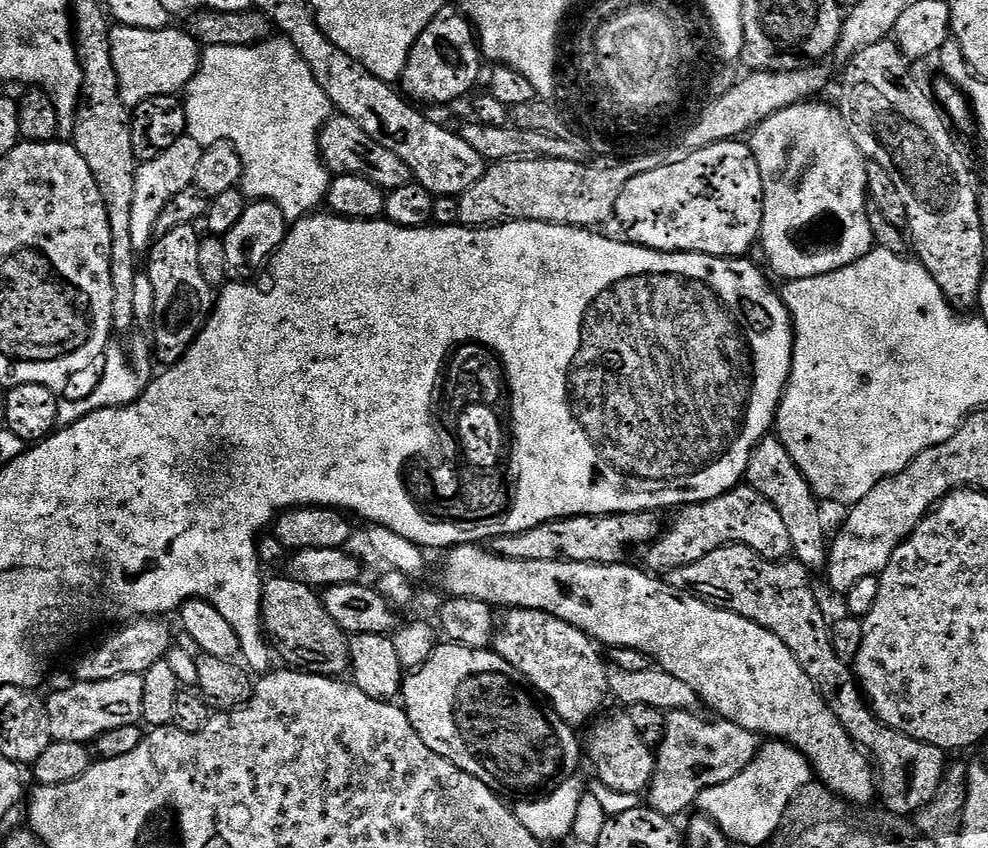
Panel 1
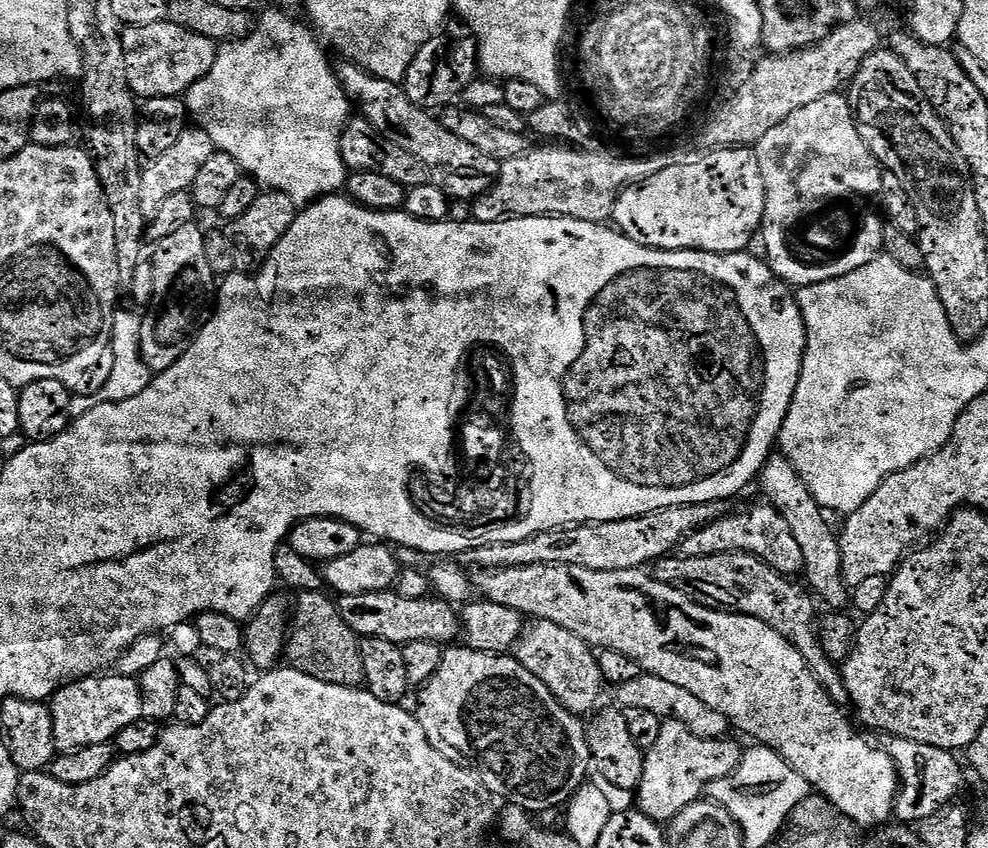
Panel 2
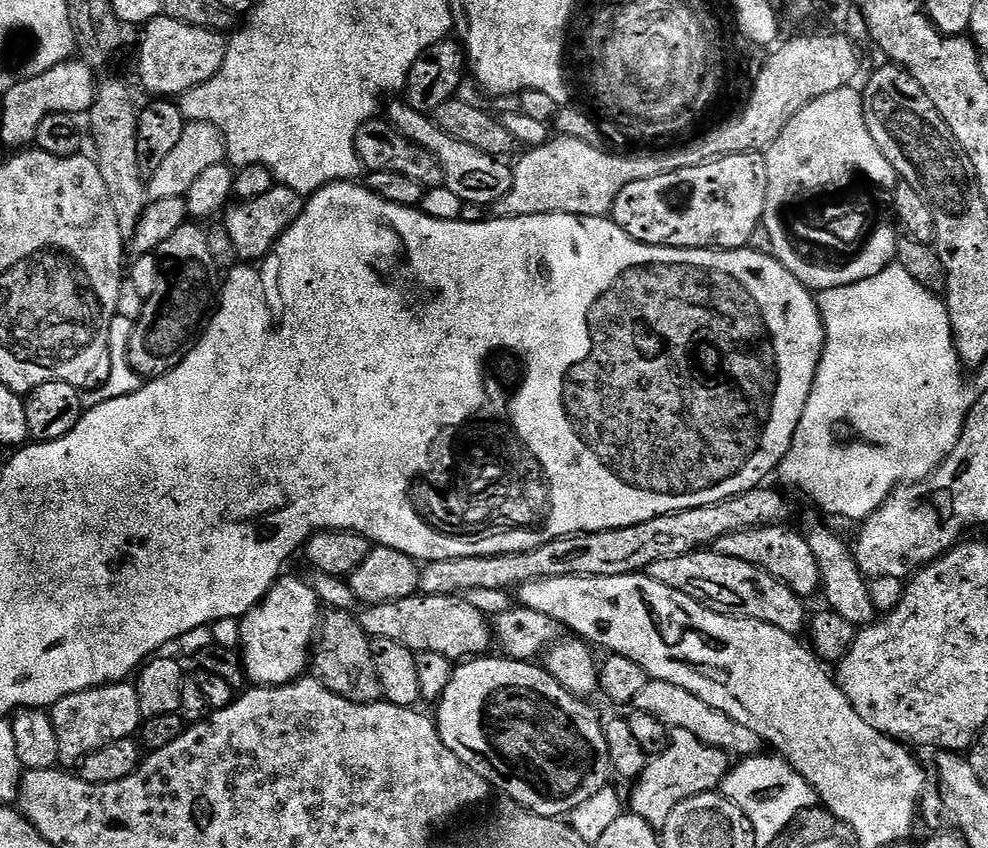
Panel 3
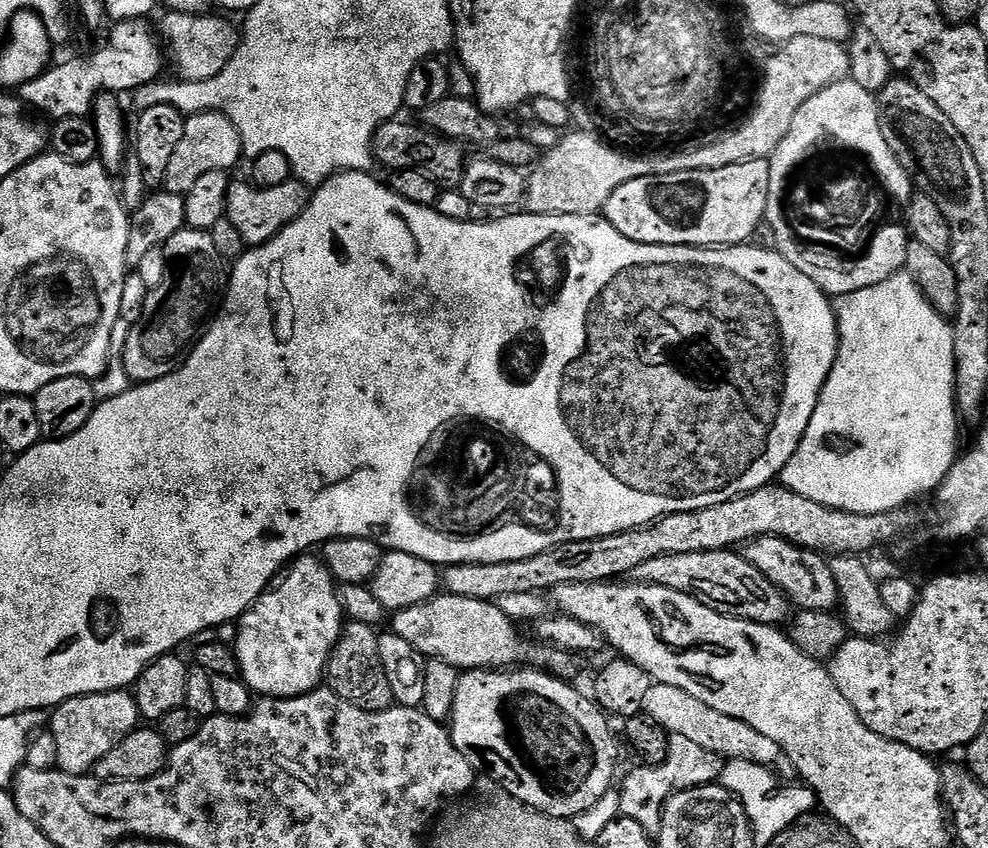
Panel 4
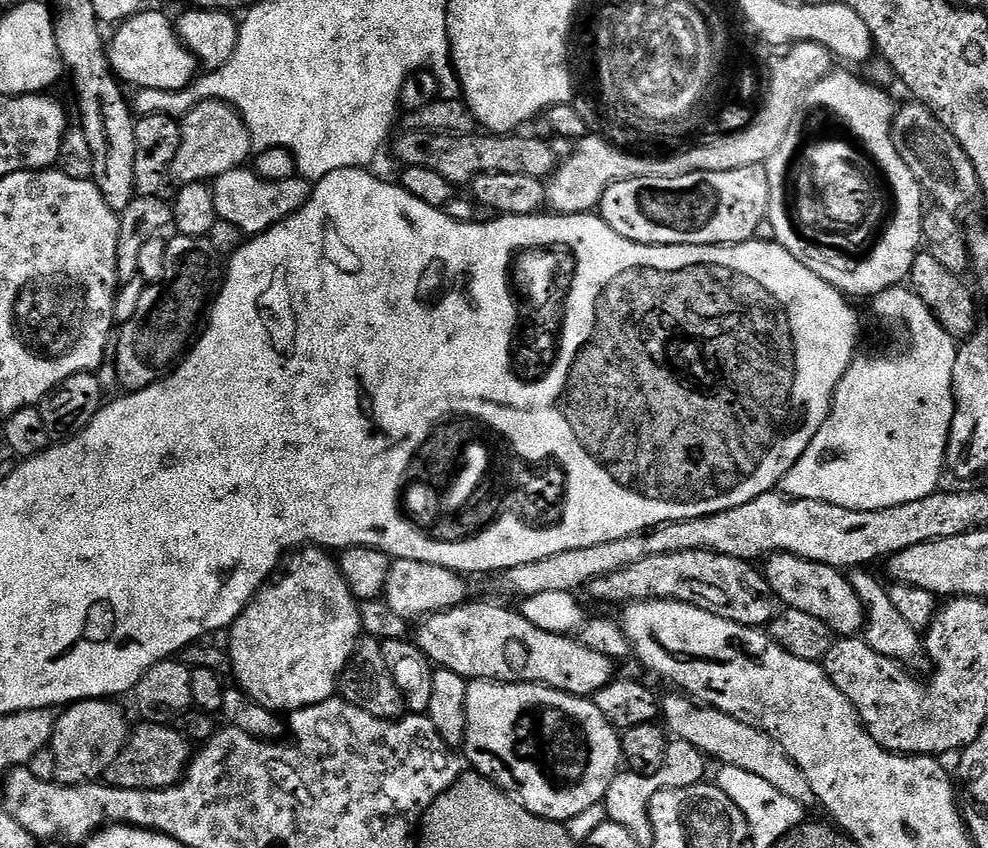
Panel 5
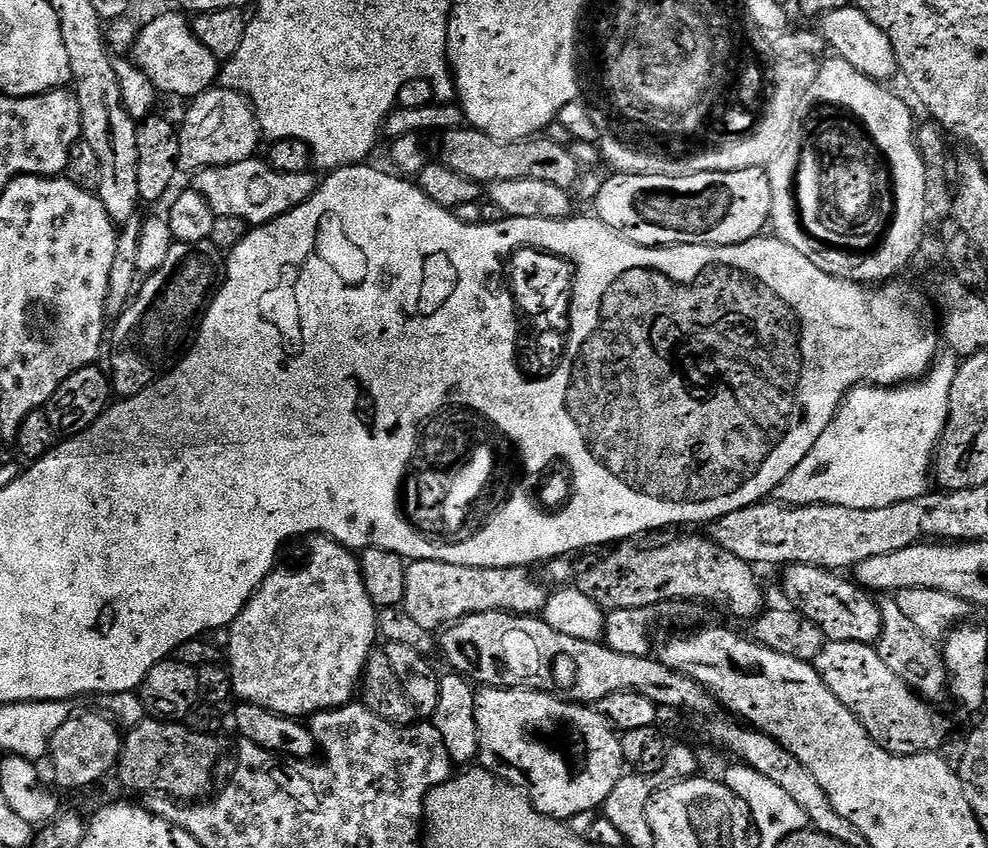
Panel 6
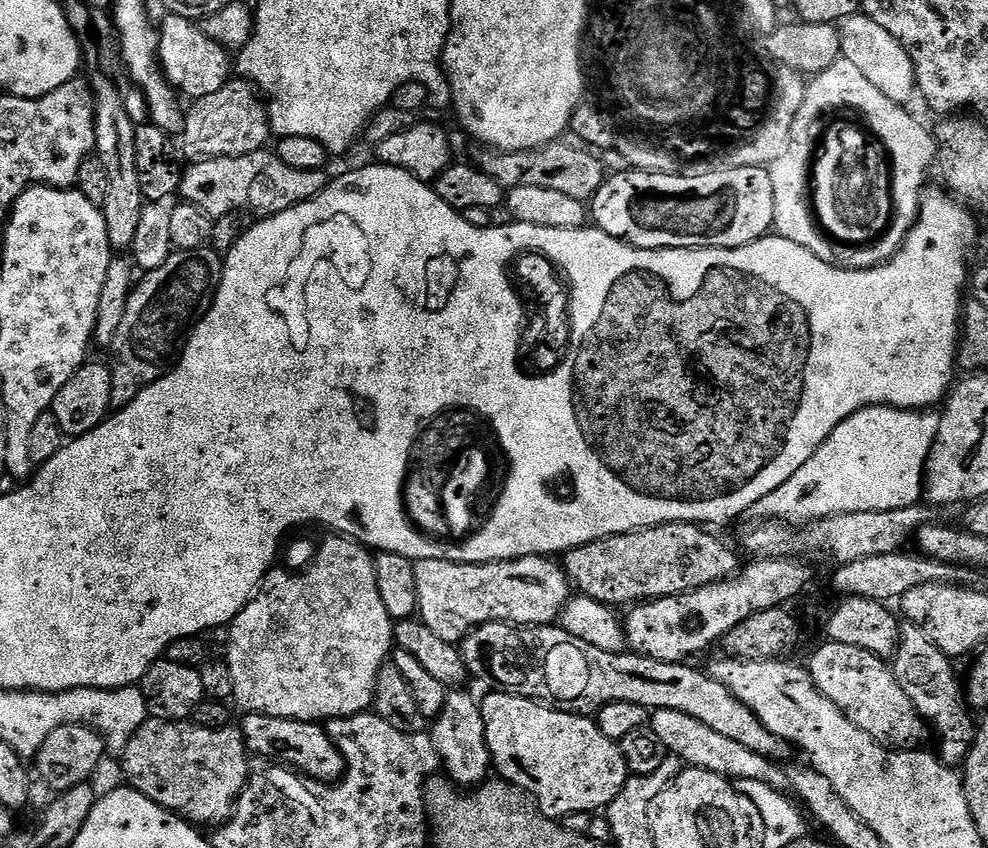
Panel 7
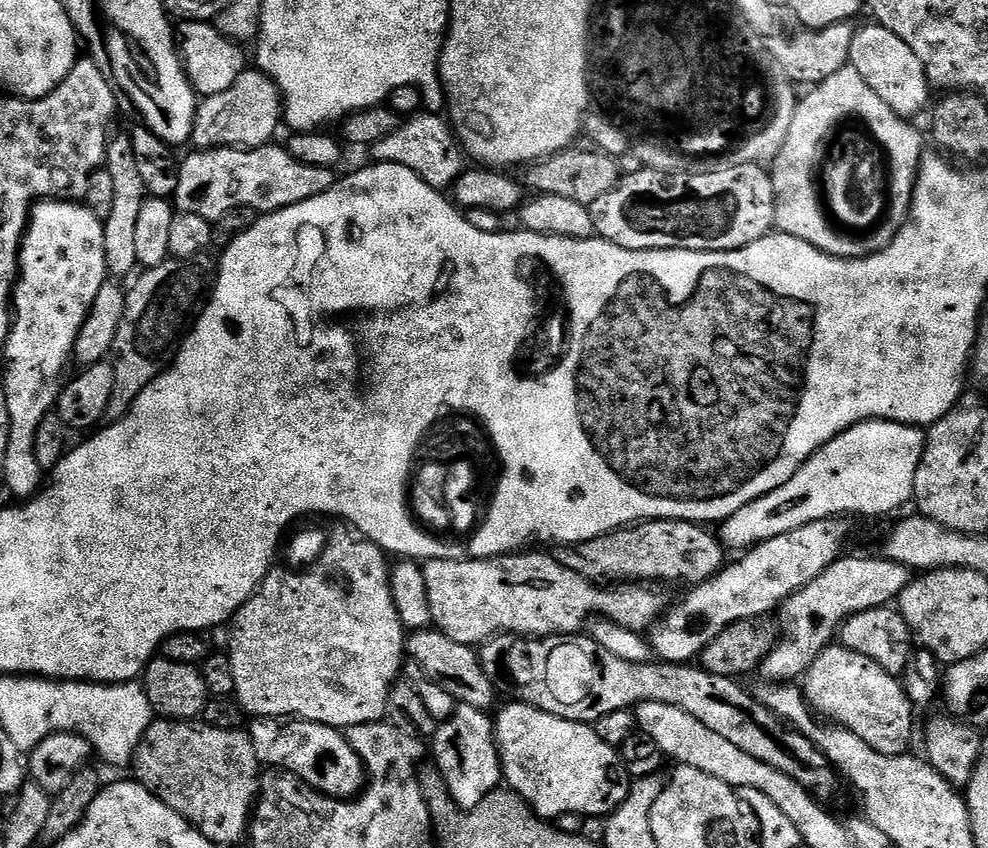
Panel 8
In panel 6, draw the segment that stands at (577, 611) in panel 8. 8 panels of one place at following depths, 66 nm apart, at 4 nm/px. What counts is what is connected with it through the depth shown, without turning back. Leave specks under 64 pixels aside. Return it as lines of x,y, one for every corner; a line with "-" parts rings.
413,560
404,569
402,609
431,634
458,623
464,616
479,612
511,612
518,616
531,616
543,609
550,592
537,577
536,581
526,569
520,567
524,566
463,568
450,562

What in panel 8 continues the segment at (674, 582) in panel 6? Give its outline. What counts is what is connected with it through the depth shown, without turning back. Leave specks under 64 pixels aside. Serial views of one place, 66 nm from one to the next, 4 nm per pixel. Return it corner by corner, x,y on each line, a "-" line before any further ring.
667,518
646,520
623,529
604,533
577,545
565,545
557,551
560,565
574,570
592,583
676,582
695,586
718,573
725,563
722,542
702,527
684,520

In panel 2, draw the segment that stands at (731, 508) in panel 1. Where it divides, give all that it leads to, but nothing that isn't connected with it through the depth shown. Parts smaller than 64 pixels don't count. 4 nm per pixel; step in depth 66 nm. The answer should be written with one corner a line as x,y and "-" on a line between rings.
767,502
759,503
753,508
746,509
745,512
736,512
728,517
725,515
691,532
684,539
683,555
717,556
723,552
747,552
782,576
799,577
804,566
804,559
798,542
794,542
794,534
790,534
790,526
784,521
777,508

